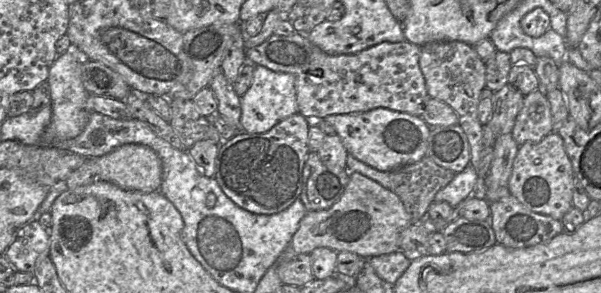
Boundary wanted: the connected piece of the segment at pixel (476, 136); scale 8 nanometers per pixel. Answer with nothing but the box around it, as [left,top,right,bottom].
[419,41,486,171]

